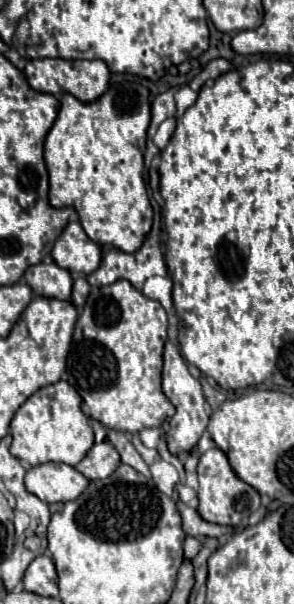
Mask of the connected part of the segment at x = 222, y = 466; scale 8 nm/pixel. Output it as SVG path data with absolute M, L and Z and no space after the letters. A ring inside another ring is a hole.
M214 447L210 451L206 451L204 455L200 455L198 461L198 513L204 521L208 523L218 523L218 525L238 525L242 521L248 521L258 509L260 509L260 495L254 487L250 487L248 483L240 481L226 455Z

